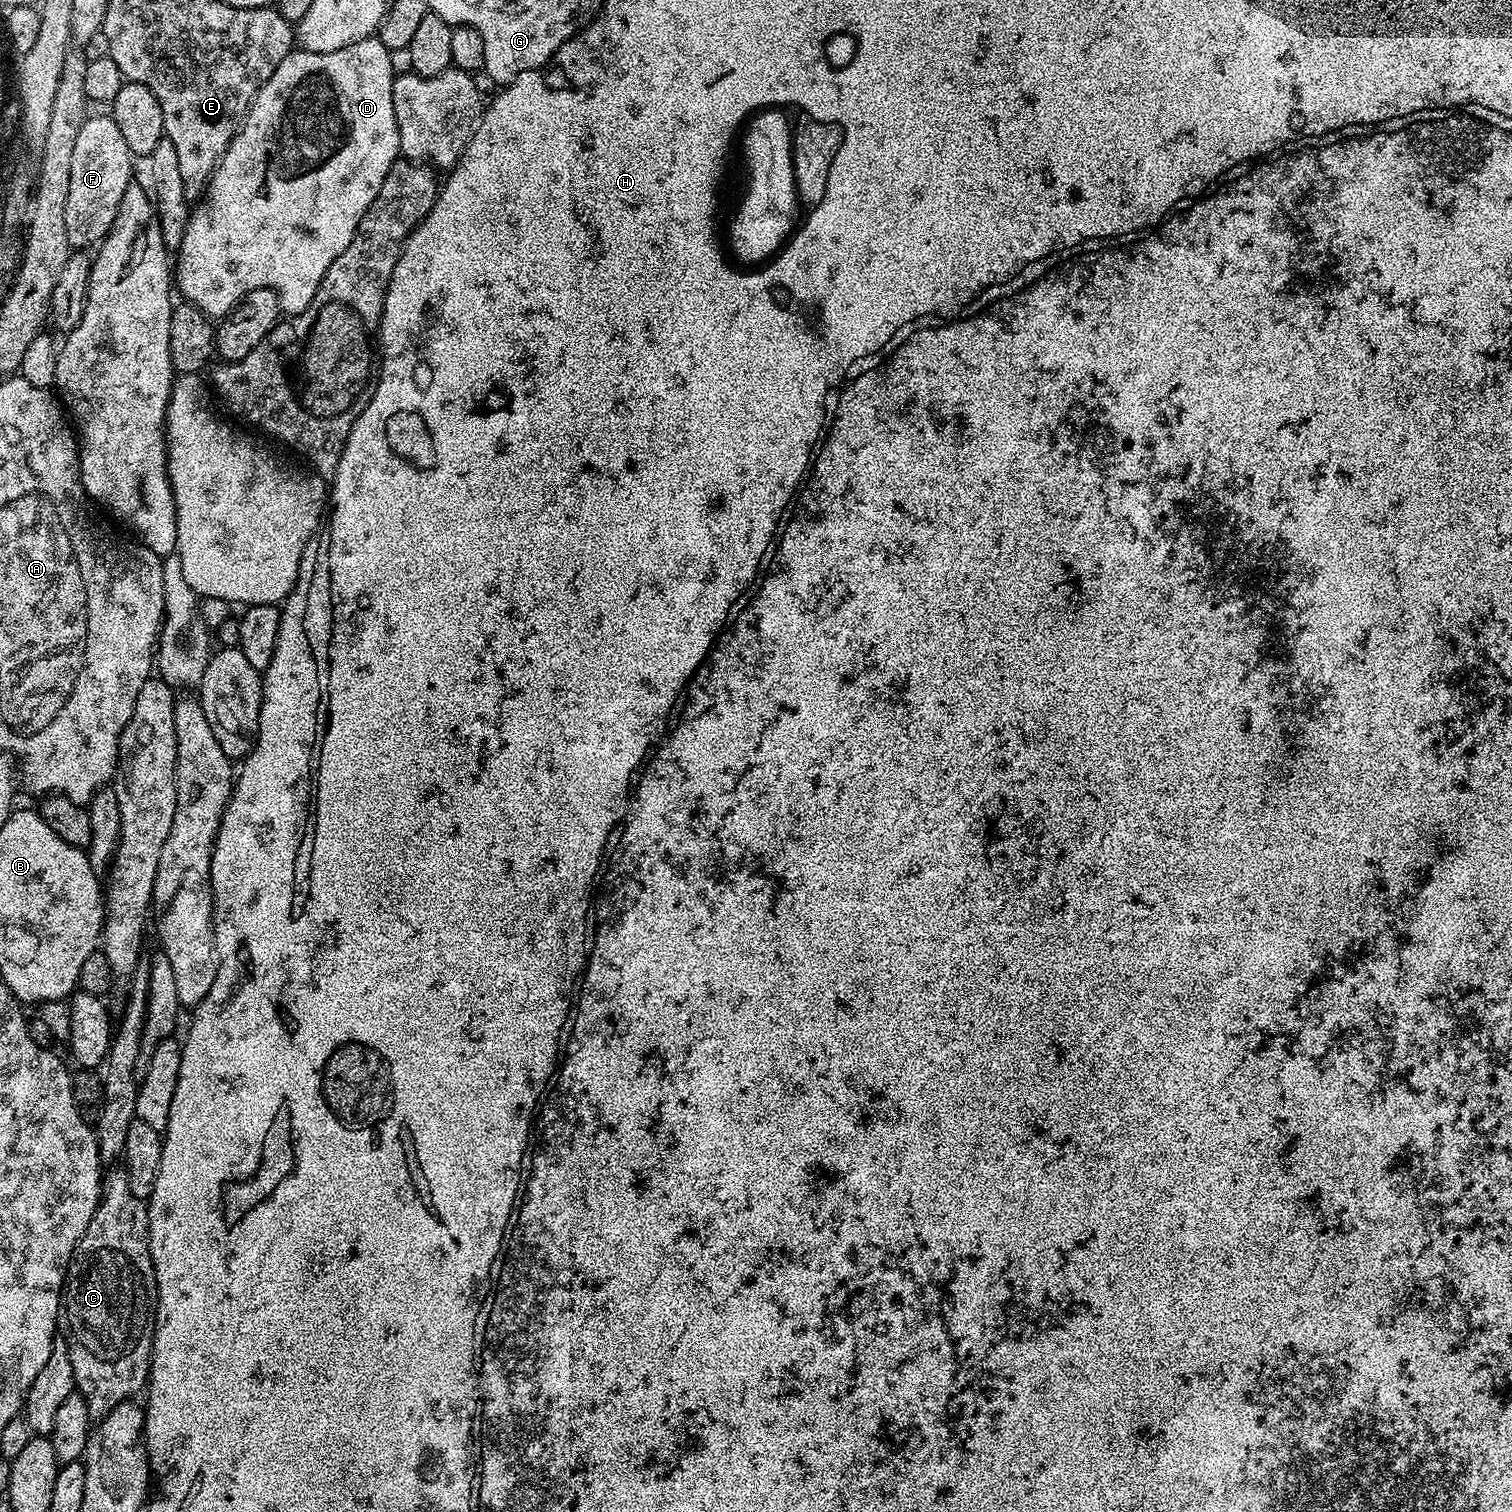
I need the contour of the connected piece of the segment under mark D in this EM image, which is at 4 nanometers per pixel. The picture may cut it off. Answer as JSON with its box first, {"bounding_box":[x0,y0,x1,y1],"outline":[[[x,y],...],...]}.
{"bounding_box":[174,36,400,318],"outline":[[[367,36],[362,42],[354,42],[350,46],[346,46],[342,50],[334,50],[330,54],[314,54],[303,50],[293,50],[288,53],[286,58],[282,58],[282,62],[278,62],[278,70],[274,70],[274,74],[270,74],[268,81],[258,90],[258,94],[252,99],[252,105],[248,107],[248,112],[244,115],[244,123],[241,124],[236,137],[230,142],[228,149],[222,154],[220,163],[216,169],[212,171],[212,177],[208,179],[208,187],[206,195],[202,202],[197,203],[191,209],[188,225],[186,226],[186,234],[182,234],[182,242],[179,248],[174,252],[174,284],[187,303],[193,304],[198,310],[202,310],[205,316],[209,318],[222,318],[234,307],[241,298],[246,294],[250,294],[250,290],[258,290],[259,288],[269,288],[276,292],[276,297],[280,300],[281,309],[288,316],[297,316],[302,310],[306,310],[306,306],[310,306],[310,302],[314,298],[314,294],[318,290],[318,286],[322,282],[322,278],[326,274],[326,270],[330,270],[330,262],[334,262],[334,258],[338,258],[338,254],[342,254],[342,250],[346,250],[346,246],[350,246],[350,238],[354,238],[354,234],[358,230],[358,222],[362,222],[362,218],[366,214],[366,210],[370,210],[370,202],[374,202],[374,198],[378,198],[378,190],[382,190],[382,182],[386,182],[386,174],[390,170],[390,166],[400,156],[400,139],[398,138],[398,122],[394,118],[394,94],[392,93],[392,82],[394,73],[392,70],[392,54],[386,46],[382,46],[382,42],[376,36]]]}

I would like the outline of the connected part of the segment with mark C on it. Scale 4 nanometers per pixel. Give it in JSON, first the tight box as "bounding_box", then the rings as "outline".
{"bounding_box":[58,1167,156,1422],"outline":[[[113,1167],[109,1172],[112,1173],[109,1176],[107,1173],[90,1226],[86,1226],[86,1234],[78,1242],[68,1264],[58,1321],[59,1331],[66,1338],[70,1366],[74,1366],[76,1391],[86,1398],[86,1406],[96,1422],[110,1414],[114,1406],[131,1401],[135,1397],[132,1395],[147,1385],[156,1329],[156,1275],[148,1245],[148,1206],[130,1190],[128,1174],[123,1167]]]}

